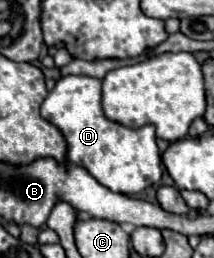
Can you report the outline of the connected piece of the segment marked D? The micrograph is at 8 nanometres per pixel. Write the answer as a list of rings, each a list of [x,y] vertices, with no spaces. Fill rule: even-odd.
[[[63,76],[61,80],[57,80],[55,88],[49,92],[45,102],[41,104],[41,116],[61,130],[67,142],[67,160],[87,168],[109,190],[121,192],[121,194],[139,194],[147,186],[153,186],[161,180],[161,154],[155,142],[155,128],[143,126],[143,128],[131,130],[105,118],[101,110],[101,80],[91,76]]]

